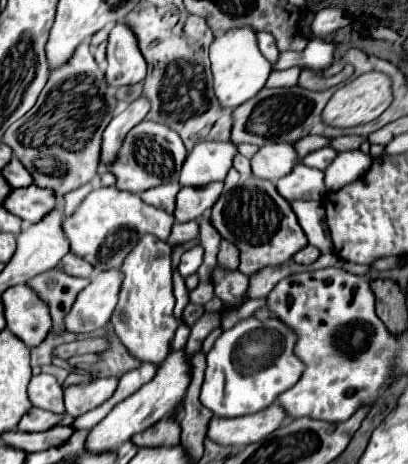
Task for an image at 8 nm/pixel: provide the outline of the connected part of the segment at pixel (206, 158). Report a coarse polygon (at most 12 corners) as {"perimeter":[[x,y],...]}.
{"perimeter":[[199,142],[181,168],[181,186],[225,180],[237,146]]}

